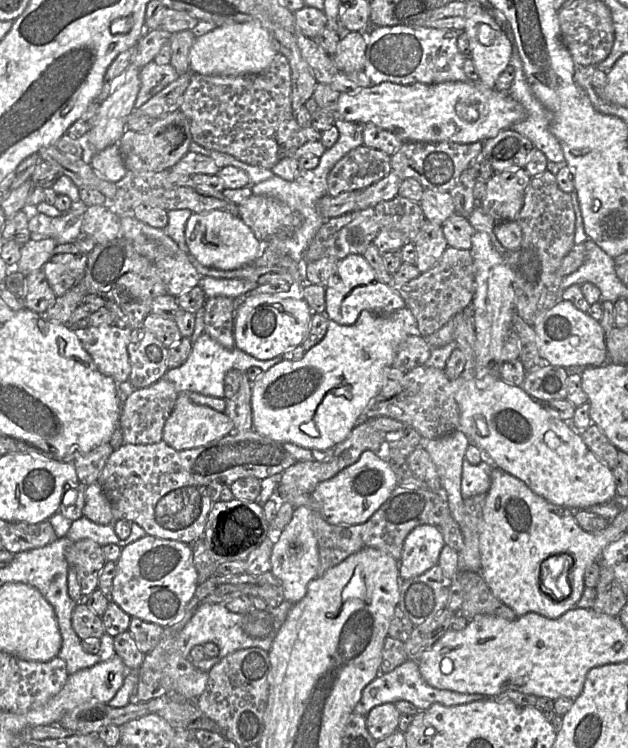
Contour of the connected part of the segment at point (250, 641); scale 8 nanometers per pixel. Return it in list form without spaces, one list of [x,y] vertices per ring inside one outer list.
[[[284,599],[278,607],[267,608],[267,611],[269,611],[272,616],[272,630],[265,637],[254,638],[246,634],[244,631],[244,625],[246,622],[245,614],[233,613],[227,609],[225,604],[203,604],[196,610],[193,616],[180,631],[177,640],[178,650],[183,657],[189,658],[189,652],[194,646],[212,642],[218,646],[219,653],[215,657],[218,657],[219,659],[224,658],[226,655],[234,651],[246,648],[260,648],[268,652],[271,648],[276,632],[284,623],[292,605],[293,603]]]

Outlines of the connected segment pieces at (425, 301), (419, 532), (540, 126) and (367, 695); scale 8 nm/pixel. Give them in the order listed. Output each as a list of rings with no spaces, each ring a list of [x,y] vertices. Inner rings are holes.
[[[374,244],[367,247],[363,256],[374,269],[377,279],[390,286],[402,297],[405,307],[415,318],[418,333],[423,337],[437,331],[472,301],[475,280],[473,258],[469,250],[448,246],[440,260],[431,269],[405,282],[396,281],[394,276],[386,270],[382,254]]]
[[[426,524],[415,527],[404,540],[399,560],[401,581],[417,577],[438,565],[444,545],[439,527]]]
[[[545,110],[545,117],[528,116],[527,120],[511,127],[512,130],[523,135],[531,141],[534,148],[542,151],[548,161],[562,163],[564,154],[557,138],[549,129],[550,116]]]
[[[406,660],[402,665],[389,673],[381,674],[371,681],[362,691],[361,698],[354,708],[355,714],[366,716],[375,706],[400,700],[411,702],[420,711],[426,711],[432,704],[440,703],[445,706],[466,704],[474,701],[492,700],[492,697],[484,694],[463,694],[450,690],[441,690],[430,686],[421,676],[418,661]]]

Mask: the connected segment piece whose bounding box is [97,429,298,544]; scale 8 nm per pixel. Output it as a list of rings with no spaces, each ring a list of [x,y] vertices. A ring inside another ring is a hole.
[[[254,429],[228,434],[209,444],[192,449],[176,450],[163,440],[153,444],[123,444],[109,456],[97,483],[108,500],[114,520],[127,520],[144,529],[147,535],[176,540],[187,544],[202,538],[208,515],[213,505],[220,501],[221,491],[236,480],[256,477],[263,480],[282,473],[298,461],[282,443],[265,437]]]

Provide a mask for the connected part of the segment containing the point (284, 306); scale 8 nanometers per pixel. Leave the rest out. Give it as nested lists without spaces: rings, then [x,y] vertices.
[[[293,290],[287,293],[249,296],[236,311],[234,321],[235,346],[258,360],[270,360],[282,356],[285,352],[301,346],[309,333],[313,314],[308,303],[298,295],[293,295]]]

